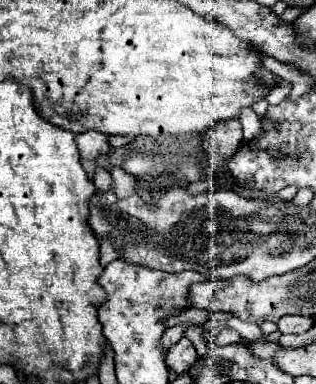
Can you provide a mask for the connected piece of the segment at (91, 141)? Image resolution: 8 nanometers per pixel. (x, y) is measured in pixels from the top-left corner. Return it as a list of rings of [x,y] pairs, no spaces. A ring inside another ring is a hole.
[[[95,130],[83,132],[75,136],[77,148],[79,148],[79,156],[83,160],[95,160],[99,156],[105,156],[109,152],[109,144],[107,144],[107,136]]]

